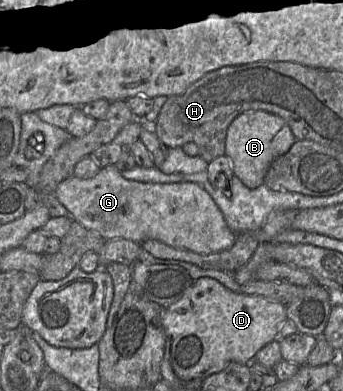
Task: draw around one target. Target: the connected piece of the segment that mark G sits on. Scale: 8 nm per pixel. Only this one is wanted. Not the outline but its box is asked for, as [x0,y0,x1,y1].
[54,165,237,254]

